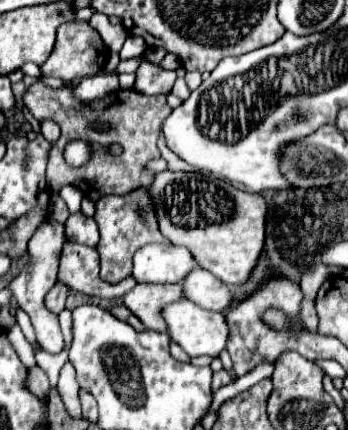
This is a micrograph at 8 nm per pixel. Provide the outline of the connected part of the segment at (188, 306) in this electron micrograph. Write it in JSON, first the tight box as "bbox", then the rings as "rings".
{"bbox":[162,299,228,357],"rings":[[[178,299],[162,309],[162,317],[168,325],[170,339],[174,343],[178,343],[190,357],[200,357],[200,355],[218,357],[218,353],[226,347],[228,331],[226,331],[226,321],[224,321],[222,313],[206,311],[188,299]]]}

